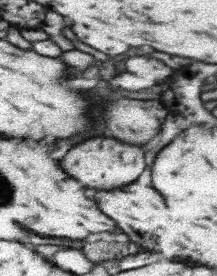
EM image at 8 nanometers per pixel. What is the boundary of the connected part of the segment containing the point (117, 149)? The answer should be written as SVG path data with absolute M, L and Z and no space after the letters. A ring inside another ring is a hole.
M91 137L67 151L67 155L61 159L63 169L71 173L71 177L79 179L83 187L87 189L111 190L115 187L123 189L125 185L133 183L141 171L145 169L145 151L139 145L129 145L117 139L105 139L105 137Z

